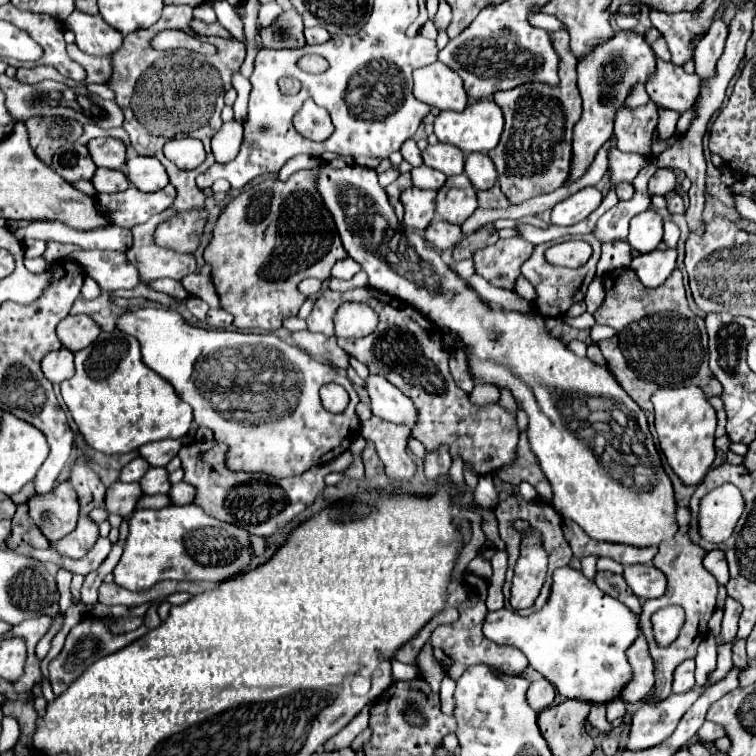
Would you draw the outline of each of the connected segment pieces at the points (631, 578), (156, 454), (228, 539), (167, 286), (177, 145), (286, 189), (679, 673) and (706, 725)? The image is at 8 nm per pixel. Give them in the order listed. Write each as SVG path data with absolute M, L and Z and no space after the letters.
M632 565L624 569L624 579L634 595L642 601L658 599L666 591L666 577L652 565Z
M168 439L160 443L148 443L140 447L140 455L152 465L152 467L166 467L180 451L182 441L180 439Z
M170 505L162 509L140 509L130 517L130 535L124 553L114 567L114 583L128 591L144 591L164 579L220 583L242 573L250 563L250 543L244 529L220 523L196 505Z
M158 279L156 283L152 283L152 287L156 291L164 291L164 293L176 297L176 299L188 299L190 297L190 293L182 287L182 283L176 283L172 279Z
M173 137L164 145L164 155L180 169L194 169L204 161L204 147L198 139Z
M316 169L298 171L288 181L264 179L260 183L244 187L242 193L232 197L222 209L212 231L214 237L204 249L204 259L214 267L212 283L220 295L222 307L234 315L234 325L238 329L280 329L282 319L288 315L296 315L306 299L298 291L298 283L306 277L316 277L320 281L330 279L332 265L346 257L340 235L336 231L336 223L322 201L316 179Z
M686 659L674 671L674 685L672 693L686 693L694 687L694 659Z
M705 721L702 725L702 729L698 731L698 735L702 739L708 739L708 741L716 741L718 737L724 737L724 729L720 725L714 725L710 721Z

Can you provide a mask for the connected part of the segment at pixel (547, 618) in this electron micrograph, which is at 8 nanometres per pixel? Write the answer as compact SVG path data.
M570 567L554 571L554 585L550 595L552 597L548 603L530 617L520 617L510 609L488 613L484 621L484 635L498 645L518 647L526 655L530 667L542 673L544 679L548 679L564 699L590 703L612 701L620 695L624 685L632 681L632 667L628 663L626 651L638 637L638 615L634 615L634 611L630 611L624 603L602 593L594 581L582 575L582 571L574 571Z

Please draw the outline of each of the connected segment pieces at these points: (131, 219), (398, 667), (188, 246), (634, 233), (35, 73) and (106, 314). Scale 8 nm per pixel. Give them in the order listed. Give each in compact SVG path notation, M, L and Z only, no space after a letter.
M166 185L156 193L144 195L136 187L128 187L126 191L102 193L98 197L100 203L104 203L104 207L108 207L112 215L116 215L116 225L132 229L138 223L146 223L152 215L168 209L176 199L176 189L172 185Z
M398 659L392 661L392 675L394 679L414 679L416 675L420 675L420 669L416 665L406 665L406 663L400 663Z
M206 211L182 213L172 217L168 223L160 225L156 231L156 243L176 249L176 251L196 251L202 229L206 223Z
M648 209L630 221L630 247L640 253L650 253L662 241L662 217Z
M36 65L36 67L20 67L18 73L16 73L16 79L22 81L22 83L40 83L40 81L46 81L46 79L54 79L54 81L62 81L66 85L72 87L72 81L70 79L64 79L54 67L48 67L48 65Z
M102 291L100 297L86 301L86 299L76 299L72 311L72 315L84 313L88 317L92 317L104 331L114 331L116 329L116 321L120 319L122 313L126 313L124 307L118 307L114 303L114 293L110 291Z

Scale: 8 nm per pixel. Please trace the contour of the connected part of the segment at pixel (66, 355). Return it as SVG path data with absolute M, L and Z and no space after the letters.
M66 347L58 351L50 351L42 359L42 371L48 381L62 383L74 375L74 355Z

